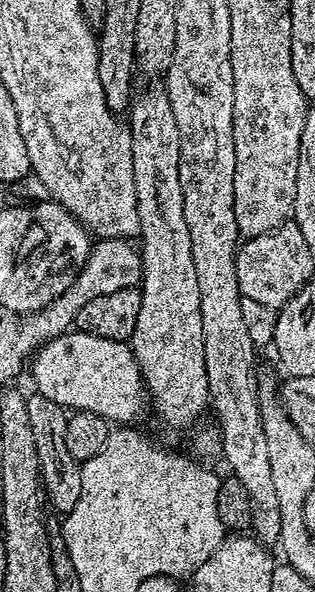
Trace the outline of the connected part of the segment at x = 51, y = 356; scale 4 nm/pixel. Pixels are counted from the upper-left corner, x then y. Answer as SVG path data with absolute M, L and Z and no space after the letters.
M91 330L76 331L63 332L61 336L47 340L44 345L36 349L30 364L32 380L36 383L35 391L41 396L50 398L52 402L58 402L66 410L93 412L116 426L135 425L137 423L135 420L147 408L149 411L150 395L145 387L144 378L140 375L140 367L131 347L123 340L102 338Z

